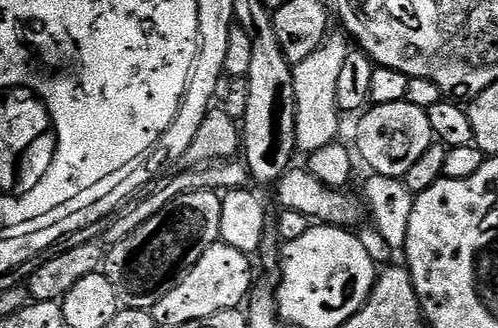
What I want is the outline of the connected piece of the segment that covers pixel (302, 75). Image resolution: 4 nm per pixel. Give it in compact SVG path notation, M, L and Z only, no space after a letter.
M327 36L322 48L316 50L308 59L304 59L294 70L294 98L298 114L296 115L296 145L303 154L309 155L320 147L335 144L338 133L340 110L336 101L336 83L340 80L340 71L344 68L344 59L348 52L347 38Z

